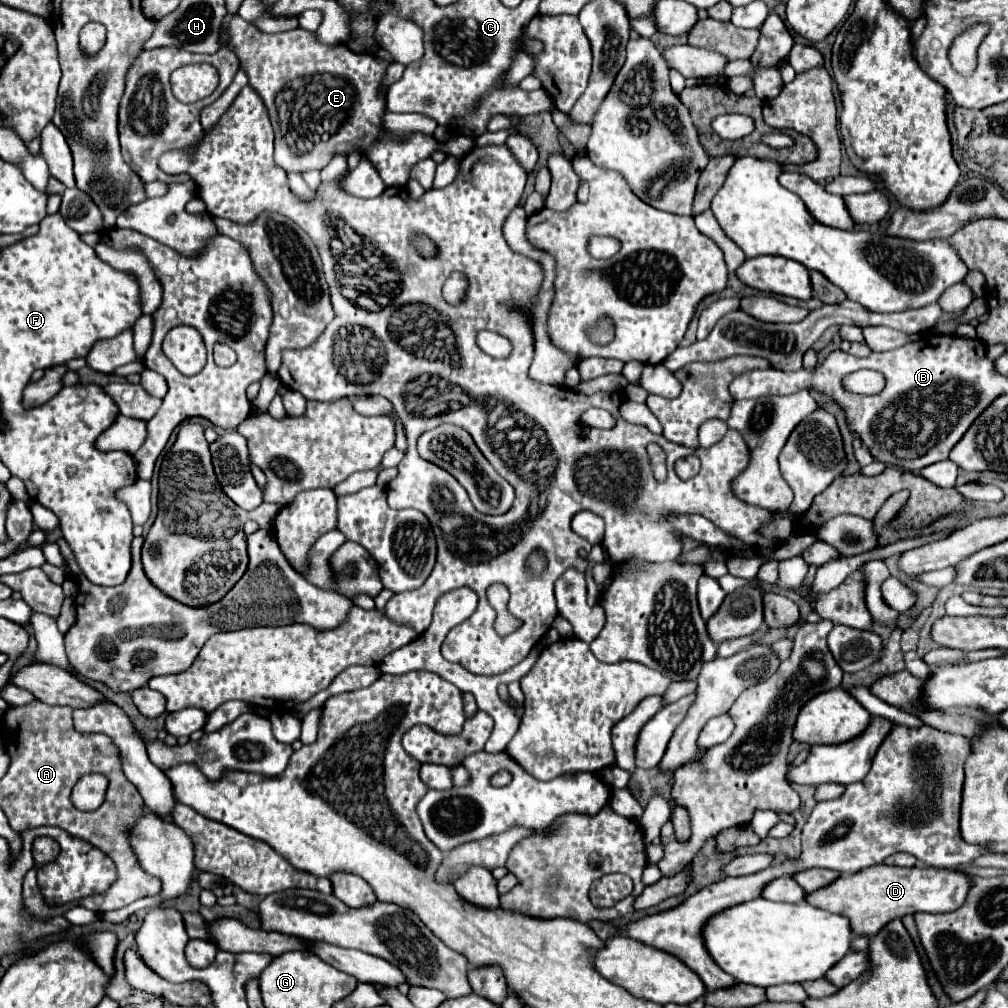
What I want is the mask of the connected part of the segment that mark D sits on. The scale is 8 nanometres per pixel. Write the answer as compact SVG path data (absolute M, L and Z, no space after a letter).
M880 863L878 867L870 867L870 871L856 871L850 875L840 875L834 883L822 887L822 891L814 891L806 895L806 903L826 909L830 913L838 913L844 915L846 919L850 919L850 927L854 935L874 935L878 933L890 919L902 917L902 915L912 915L918 911L926 911L926 913L944 913L944 911L954 911L958 909L968 893L968 883L970 879L958 871L952 869L934 869L934 867L888 867L884 863Z

